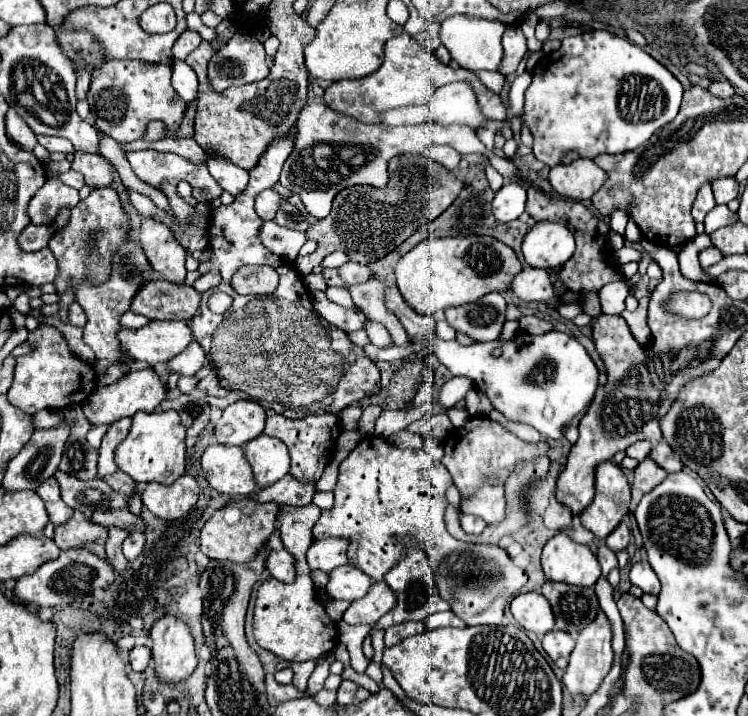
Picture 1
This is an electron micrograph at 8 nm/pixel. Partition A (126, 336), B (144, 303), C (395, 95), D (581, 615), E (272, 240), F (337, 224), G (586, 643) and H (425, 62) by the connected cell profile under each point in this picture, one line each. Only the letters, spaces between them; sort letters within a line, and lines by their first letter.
A
B
C H
D
E
F
G

